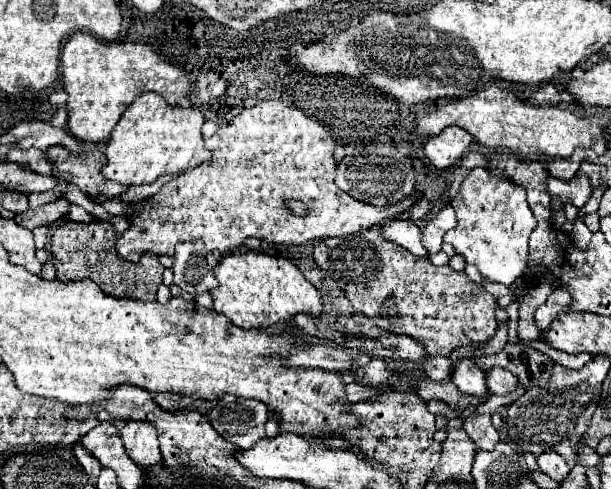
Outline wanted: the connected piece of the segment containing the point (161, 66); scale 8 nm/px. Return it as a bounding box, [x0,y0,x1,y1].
[63,33,193,143]

